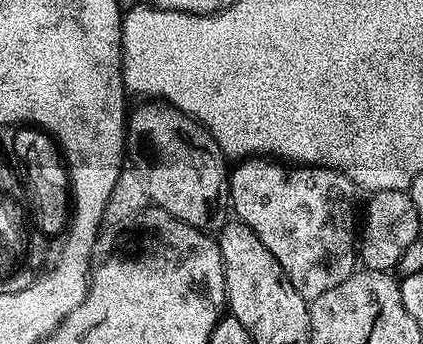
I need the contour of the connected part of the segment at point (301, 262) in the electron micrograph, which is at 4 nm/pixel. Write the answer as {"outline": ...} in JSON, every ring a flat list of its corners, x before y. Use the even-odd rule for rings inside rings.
{"outline":[[254,154,242,158,233,165,228,176,228,204,234,207,233,215,247,224,272,250,272,258,280,262,288,282,296,290,312,301,320,298,332,286,340,286,356,271,356,228,354,232,354,203,360,195,359,189,342,173,334,168,316,168,313,166,287,166,274,158,263,158]]}

